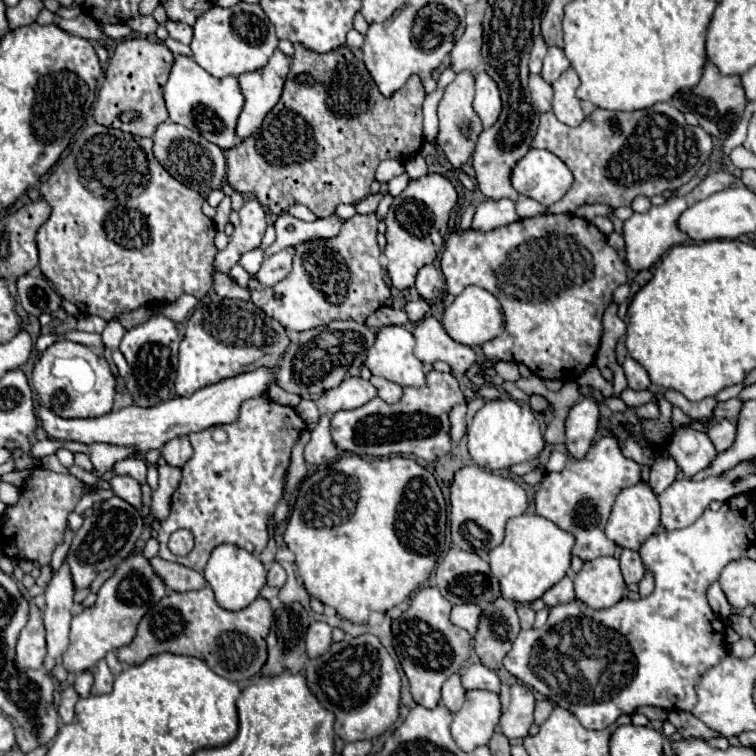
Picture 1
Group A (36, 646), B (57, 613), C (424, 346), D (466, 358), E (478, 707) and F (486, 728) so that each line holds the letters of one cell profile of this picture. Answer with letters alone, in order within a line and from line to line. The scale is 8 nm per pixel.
A
B
C D
E F

